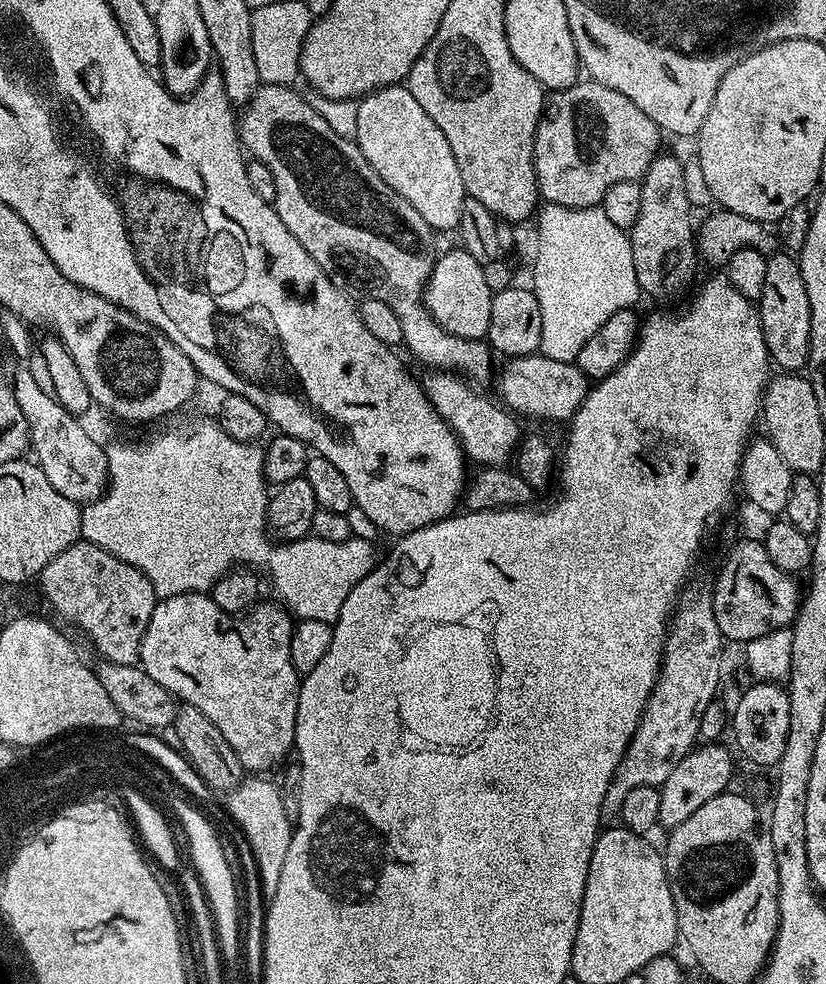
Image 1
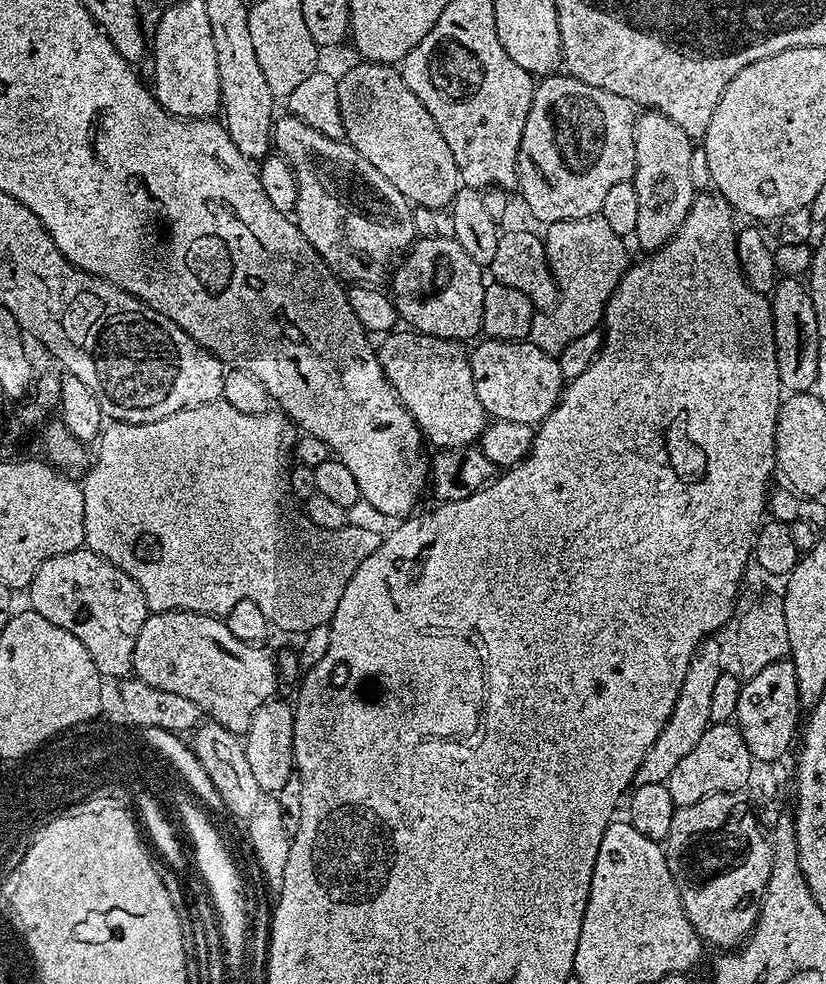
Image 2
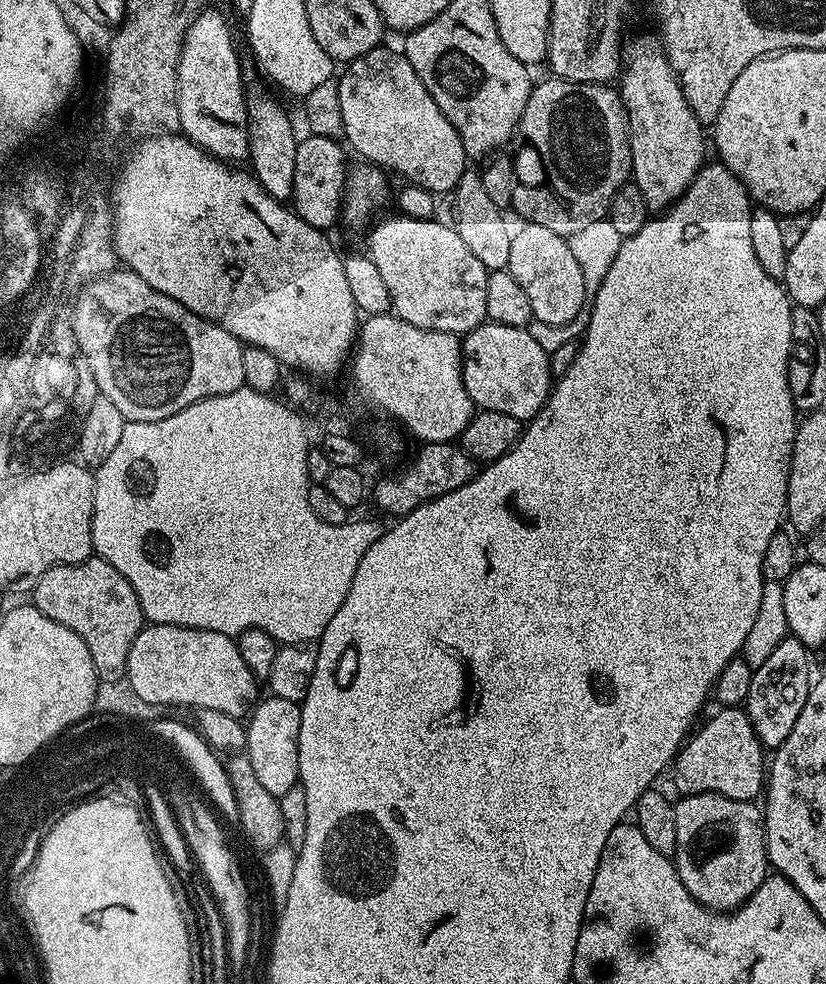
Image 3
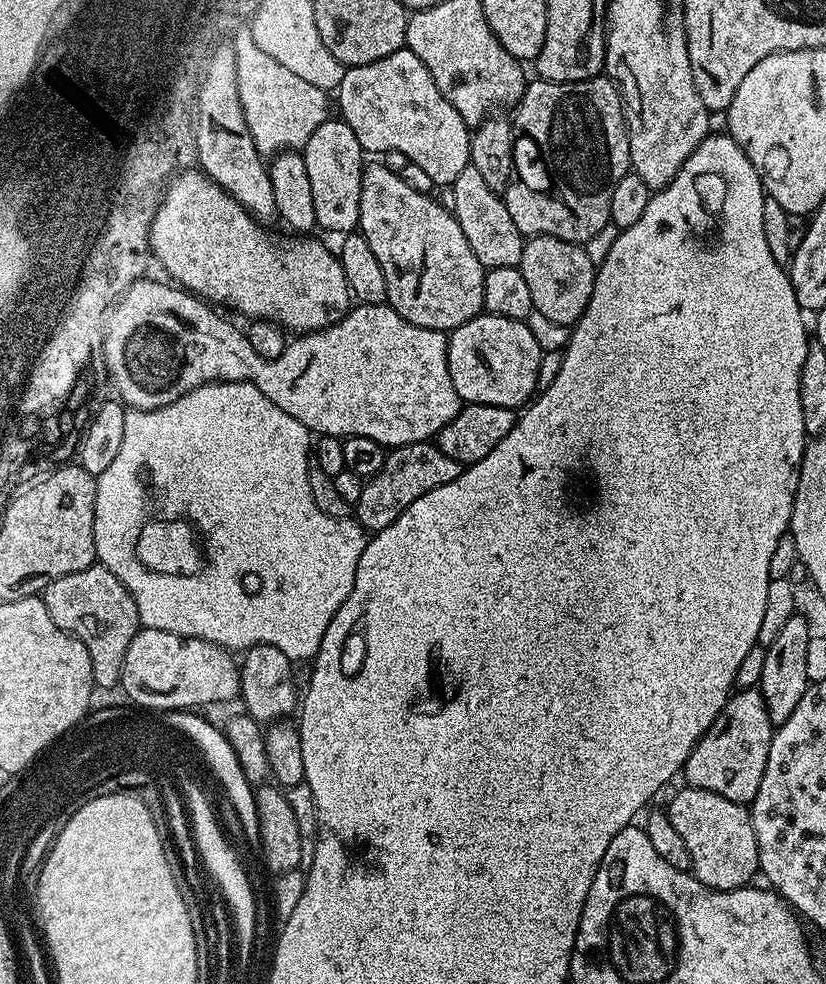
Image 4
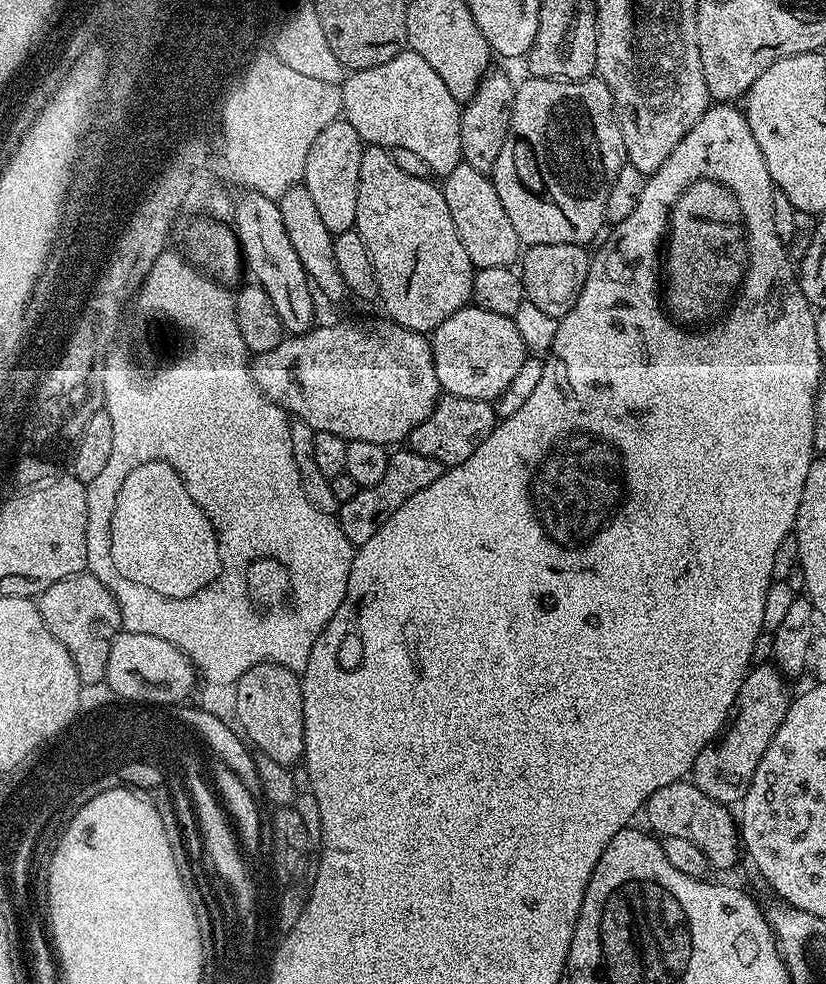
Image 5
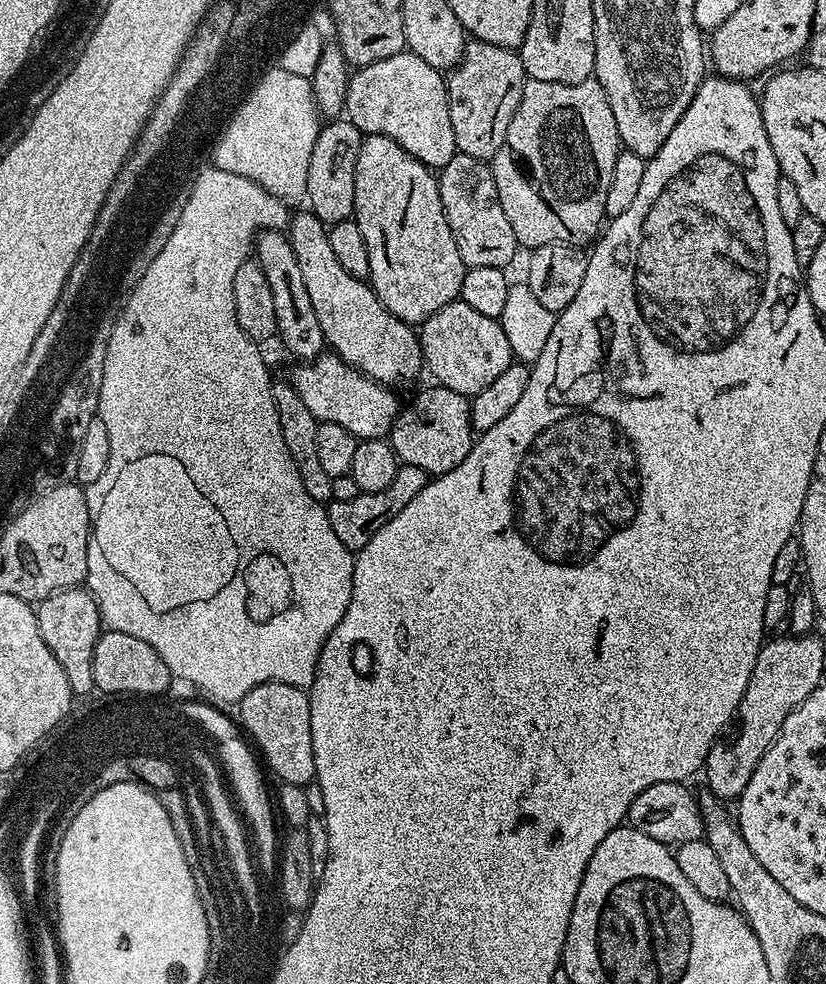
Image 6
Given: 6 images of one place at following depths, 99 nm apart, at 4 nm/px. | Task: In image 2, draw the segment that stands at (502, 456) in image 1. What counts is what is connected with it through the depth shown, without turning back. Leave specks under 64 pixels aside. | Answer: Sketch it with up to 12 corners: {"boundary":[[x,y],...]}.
{"boundary":[[385,335],[380,365],[425,441],[475,445],[490,417],[469,349]]}

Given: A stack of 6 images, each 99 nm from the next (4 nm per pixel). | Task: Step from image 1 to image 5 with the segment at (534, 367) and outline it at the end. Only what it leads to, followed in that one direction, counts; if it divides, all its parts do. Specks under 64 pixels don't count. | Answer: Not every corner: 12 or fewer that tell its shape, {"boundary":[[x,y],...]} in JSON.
{"boundary":[[469,306],[432,331],[447,395],[495,402],[530,355],[513,317]]}

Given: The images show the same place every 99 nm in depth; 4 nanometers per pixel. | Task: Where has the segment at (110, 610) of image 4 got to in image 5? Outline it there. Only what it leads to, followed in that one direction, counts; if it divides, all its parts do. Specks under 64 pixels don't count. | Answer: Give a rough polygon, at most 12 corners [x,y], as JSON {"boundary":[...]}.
{"boundary":[[85,570],[41,592],[81,685],[103,682],[122,631],[111,590]]}

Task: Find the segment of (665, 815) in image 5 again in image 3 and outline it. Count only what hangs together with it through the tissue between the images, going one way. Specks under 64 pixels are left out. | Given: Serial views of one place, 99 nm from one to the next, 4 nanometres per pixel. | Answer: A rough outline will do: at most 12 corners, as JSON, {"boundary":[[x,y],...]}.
{"boundary":[[717,792],[675,801],[682,886],[731,912],[770,874],[764,813]]}

